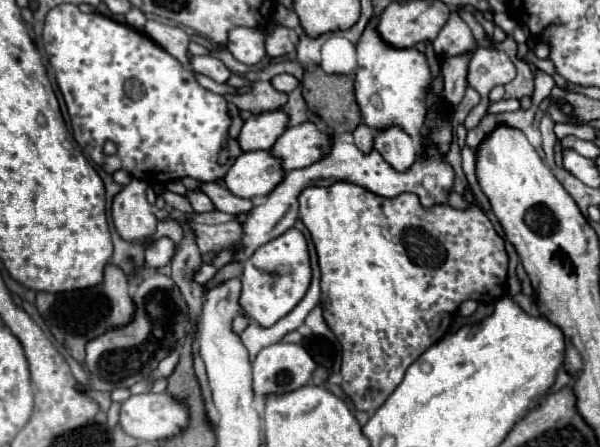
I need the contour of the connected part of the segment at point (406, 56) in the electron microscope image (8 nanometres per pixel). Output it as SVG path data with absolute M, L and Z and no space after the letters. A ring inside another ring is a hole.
M377 18L369 22L361 40L357 42L357 76L355 76L355 98L363 116L363 124L369 128L385 130L387 126L401 126L411 138L421 136L425 116L425 90L429 86L429 66L425 56L415 50L395 50L385 44L377 30Z

